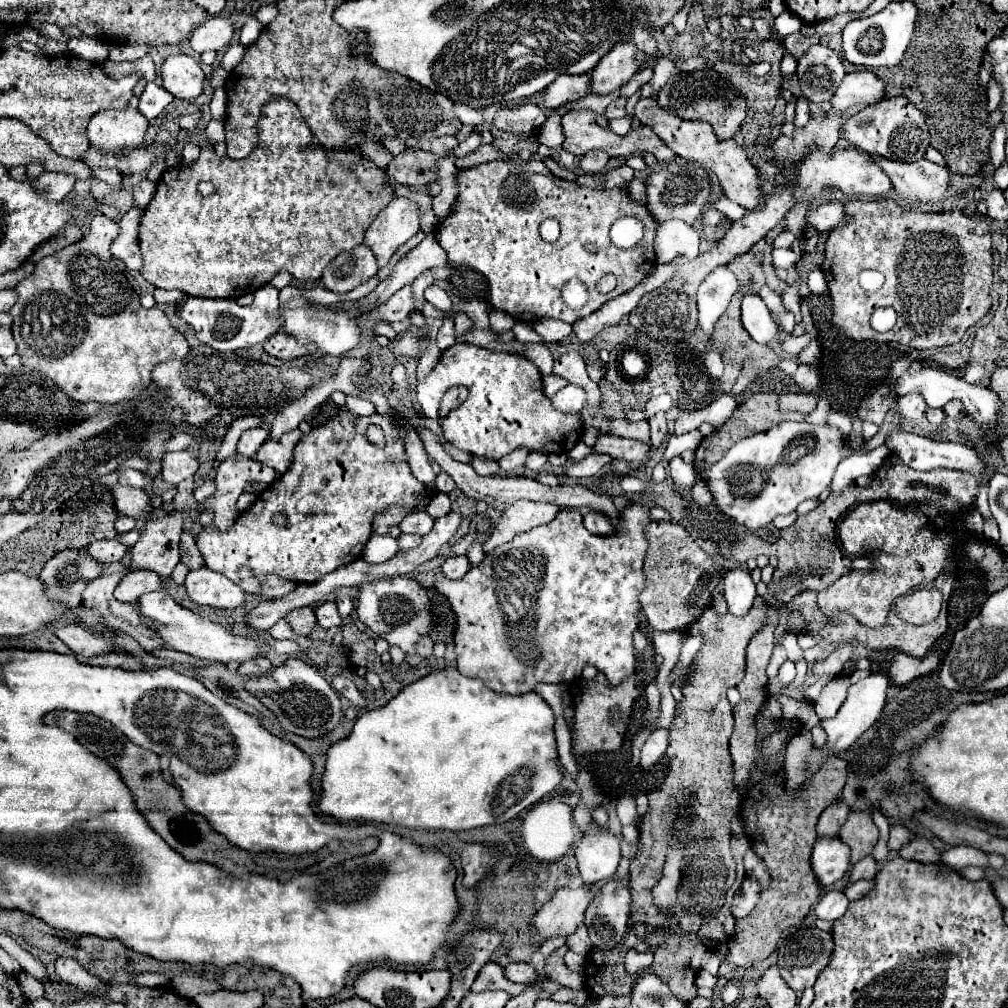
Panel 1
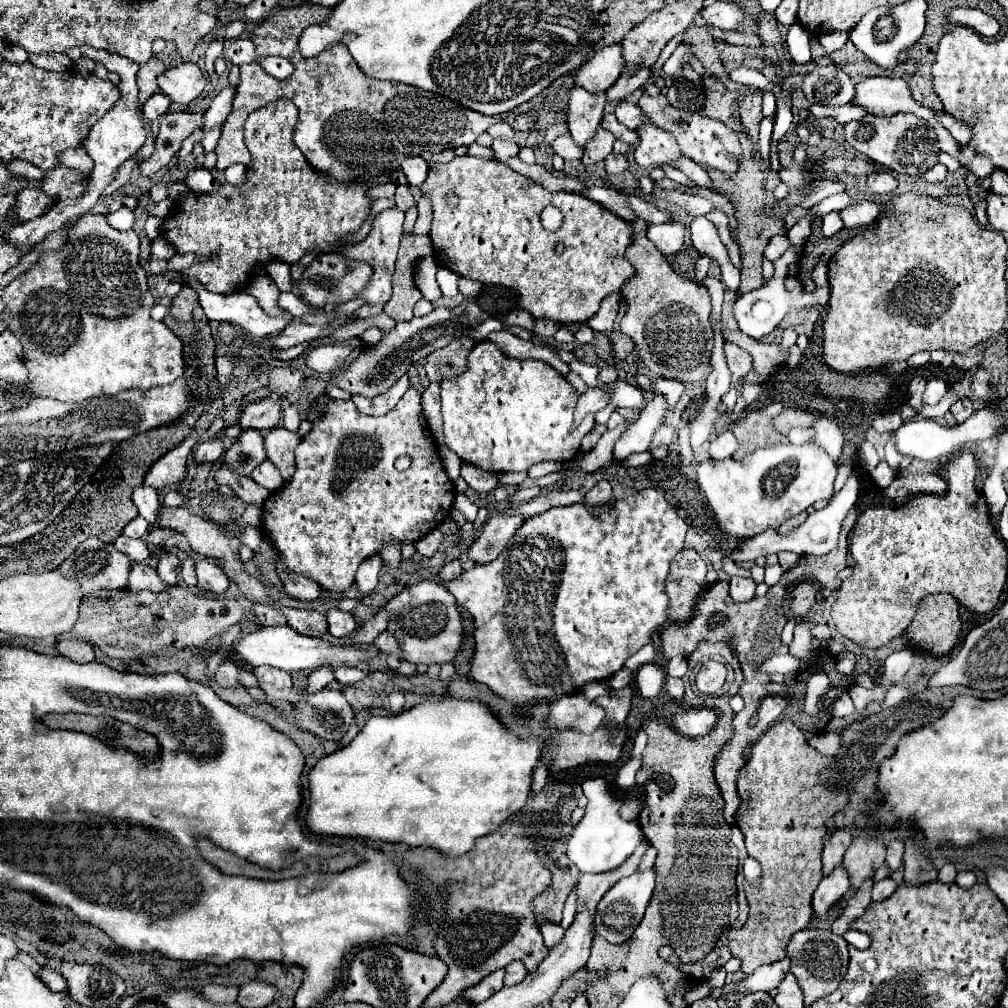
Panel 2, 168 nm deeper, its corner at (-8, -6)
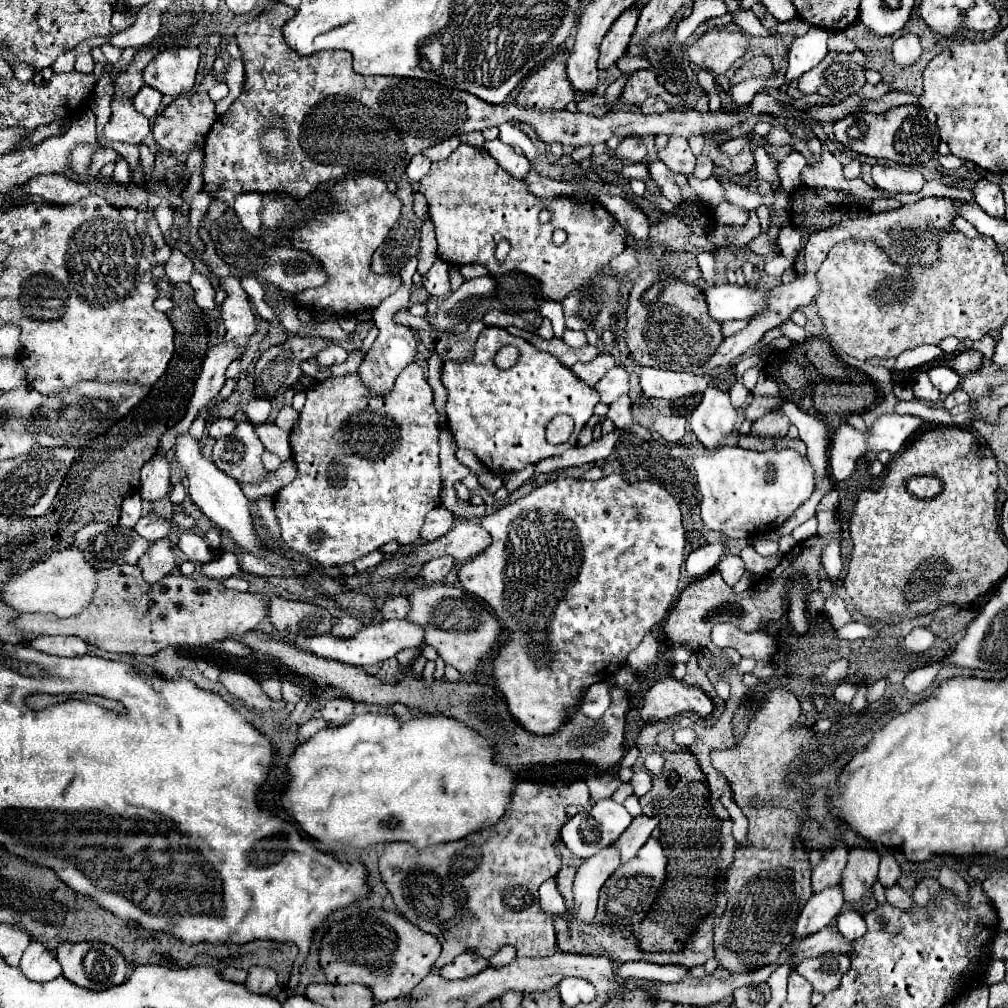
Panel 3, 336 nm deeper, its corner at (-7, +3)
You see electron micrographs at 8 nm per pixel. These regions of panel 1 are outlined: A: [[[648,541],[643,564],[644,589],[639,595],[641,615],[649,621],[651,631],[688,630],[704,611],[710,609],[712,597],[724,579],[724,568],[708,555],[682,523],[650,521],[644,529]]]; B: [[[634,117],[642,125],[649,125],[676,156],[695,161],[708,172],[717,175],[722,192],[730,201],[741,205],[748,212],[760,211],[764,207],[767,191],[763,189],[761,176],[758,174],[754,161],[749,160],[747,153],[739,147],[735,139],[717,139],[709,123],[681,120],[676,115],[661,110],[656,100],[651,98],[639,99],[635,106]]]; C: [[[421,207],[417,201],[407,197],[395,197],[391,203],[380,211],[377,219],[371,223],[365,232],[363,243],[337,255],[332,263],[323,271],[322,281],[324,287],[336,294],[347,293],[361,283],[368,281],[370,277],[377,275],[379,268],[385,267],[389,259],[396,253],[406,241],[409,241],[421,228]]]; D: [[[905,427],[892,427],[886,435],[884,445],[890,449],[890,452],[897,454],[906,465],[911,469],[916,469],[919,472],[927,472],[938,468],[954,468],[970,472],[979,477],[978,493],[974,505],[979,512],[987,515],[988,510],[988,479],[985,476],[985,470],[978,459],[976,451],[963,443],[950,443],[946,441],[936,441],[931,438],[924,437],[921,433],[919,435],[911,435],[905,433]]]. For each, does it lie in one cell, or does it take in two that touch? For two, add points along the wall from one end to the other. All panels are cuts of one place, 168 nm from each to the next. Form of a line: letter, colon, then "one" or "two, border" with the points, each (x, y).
A: one
B: one
C: two, border (362, 243), (370, 248), (375, 255), (376, 263), (380, 267)
D: one

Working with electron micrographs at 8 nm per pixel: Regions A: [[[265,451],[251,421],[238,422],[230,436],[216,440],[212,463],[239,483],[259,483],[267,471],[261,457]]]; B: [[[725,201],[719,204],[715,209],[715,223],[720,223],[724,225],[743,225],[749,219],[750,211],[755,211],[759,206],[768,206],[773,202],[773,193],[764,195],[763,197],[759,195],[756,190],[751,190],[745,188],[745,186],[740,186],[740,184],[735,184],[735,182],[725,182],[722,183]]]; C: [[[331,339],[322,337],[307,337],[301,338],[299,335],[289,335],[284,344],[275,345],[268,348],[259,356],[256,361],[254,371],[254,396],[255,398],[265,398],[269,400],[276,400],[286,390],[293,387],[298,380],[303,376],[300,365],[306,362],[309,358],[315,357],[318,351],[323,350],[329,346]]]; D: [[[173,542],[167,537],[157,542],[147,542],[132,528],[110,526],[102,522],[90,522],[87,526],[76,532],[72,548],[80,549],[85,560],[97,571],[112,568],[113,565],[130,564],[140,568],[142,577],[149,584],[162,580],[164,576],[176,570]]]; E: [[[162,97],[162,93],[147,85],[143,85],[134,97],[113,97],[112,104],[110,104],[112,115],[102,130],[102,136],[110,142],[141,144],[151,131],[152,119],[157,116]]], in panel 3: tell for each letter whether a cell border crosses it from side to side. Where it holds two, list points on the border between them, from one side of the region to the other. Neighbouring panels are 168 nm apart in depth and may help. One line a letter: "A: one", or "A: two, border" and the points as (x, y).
A: one
B: two, border (724, 201), (733, 206), (742, 207), (748, 213)
C: one
D: two, border (151, 543), (139, 557), (136, 564)
E: two, border (133, 97), (135, 108), (151, 120)

